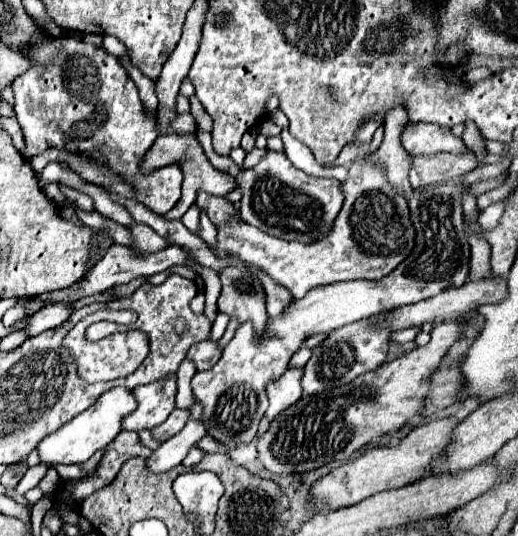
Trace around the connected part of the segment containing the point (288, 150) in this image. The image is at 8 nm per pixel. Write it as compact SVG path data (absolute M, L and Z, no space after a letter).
M288 129L282 131L282 141L284 141L284 153L286 157L304 173L314 175L314 177L326 177L326 179L338 179L344 181L346 179L346 167L322 167L316 163L314 155L310 149L306 149L304 143L300 143L298 139L294 139Z

